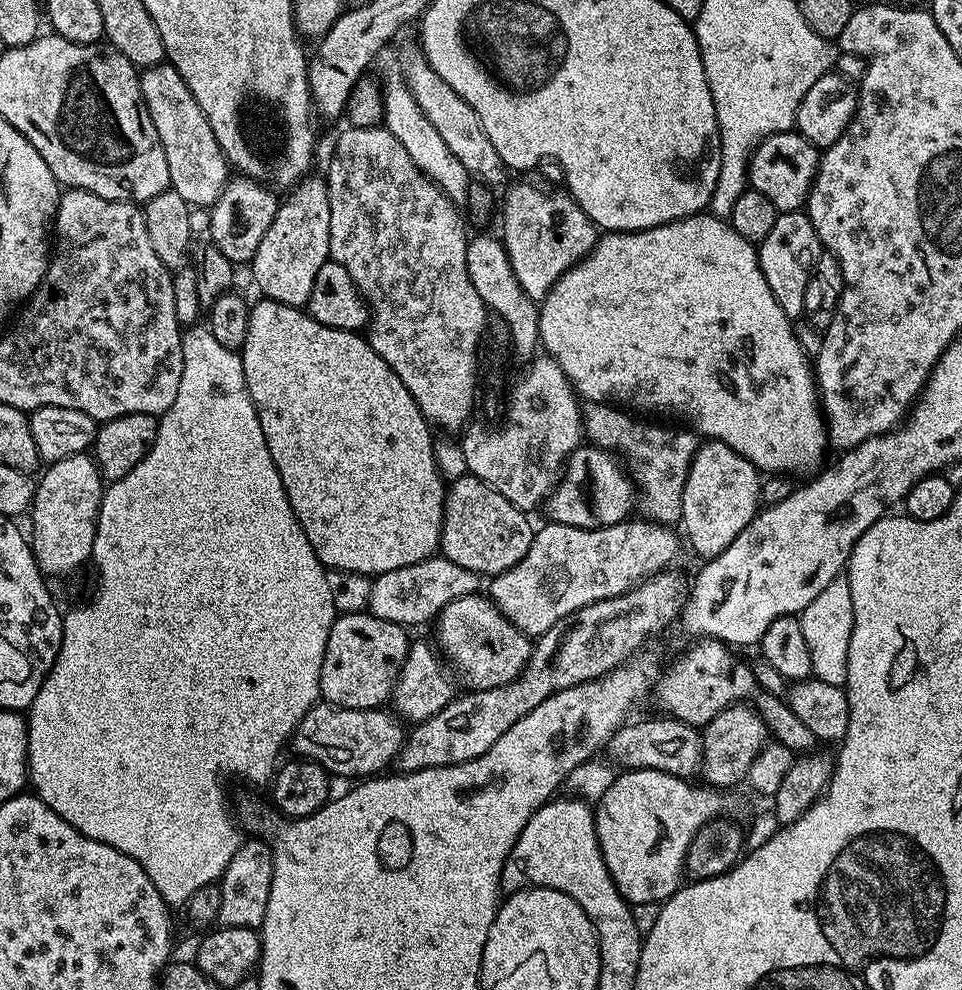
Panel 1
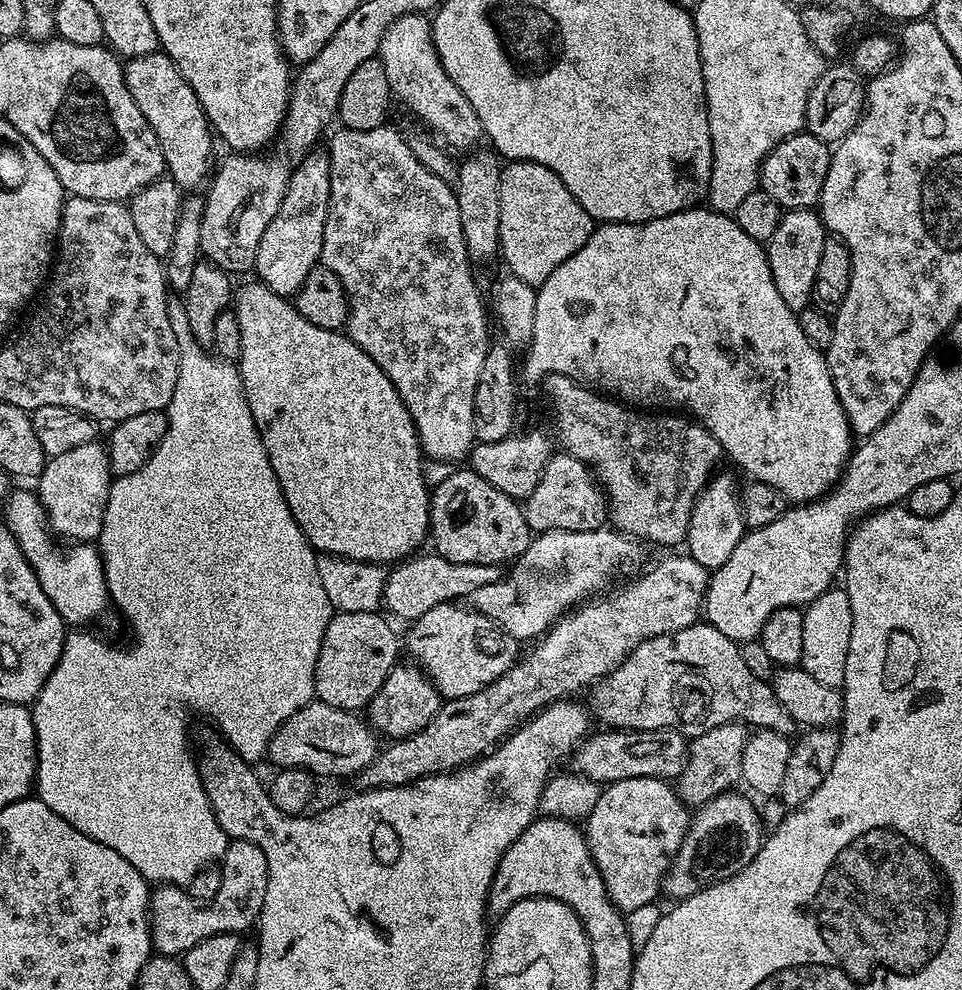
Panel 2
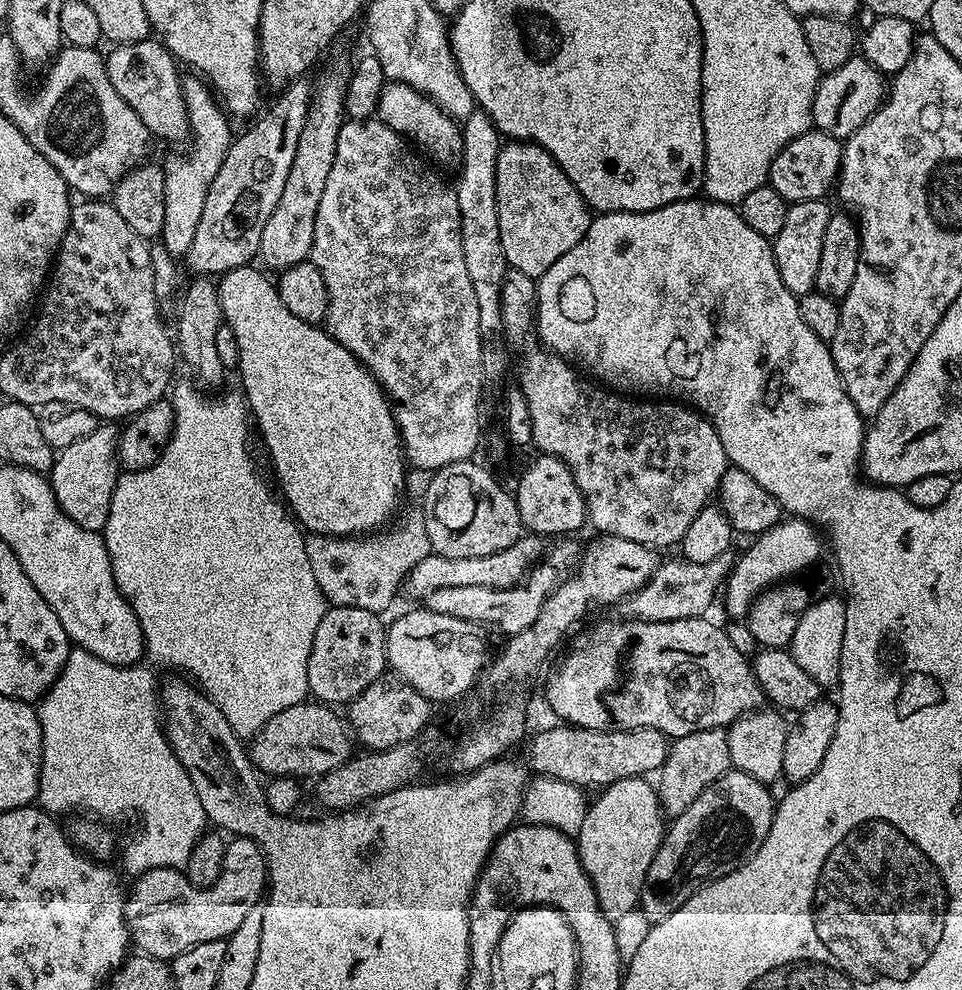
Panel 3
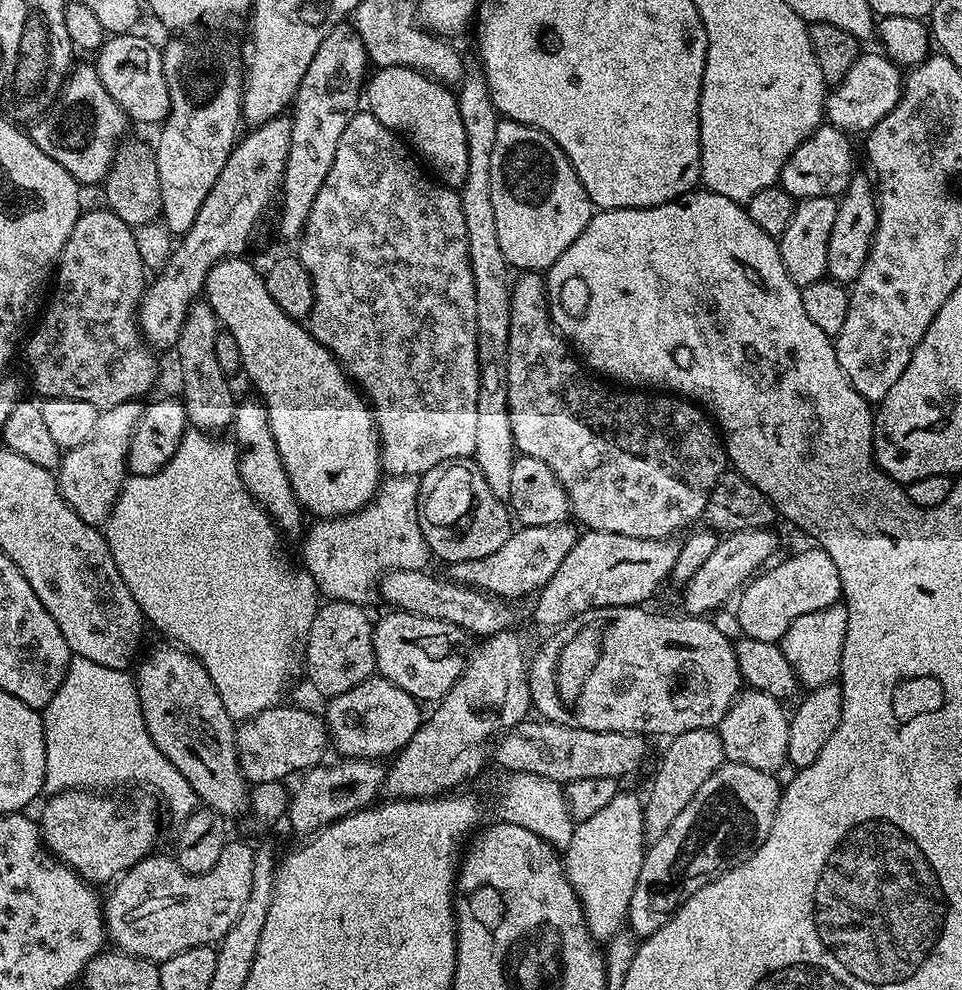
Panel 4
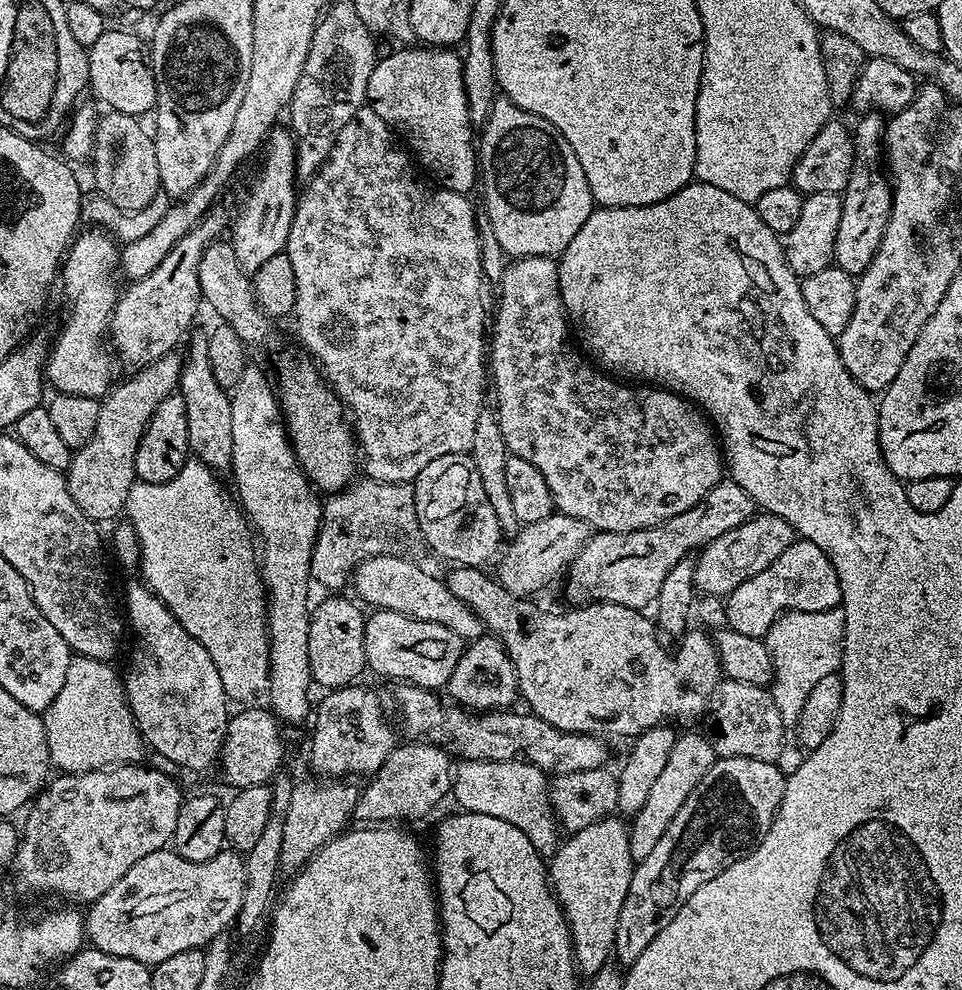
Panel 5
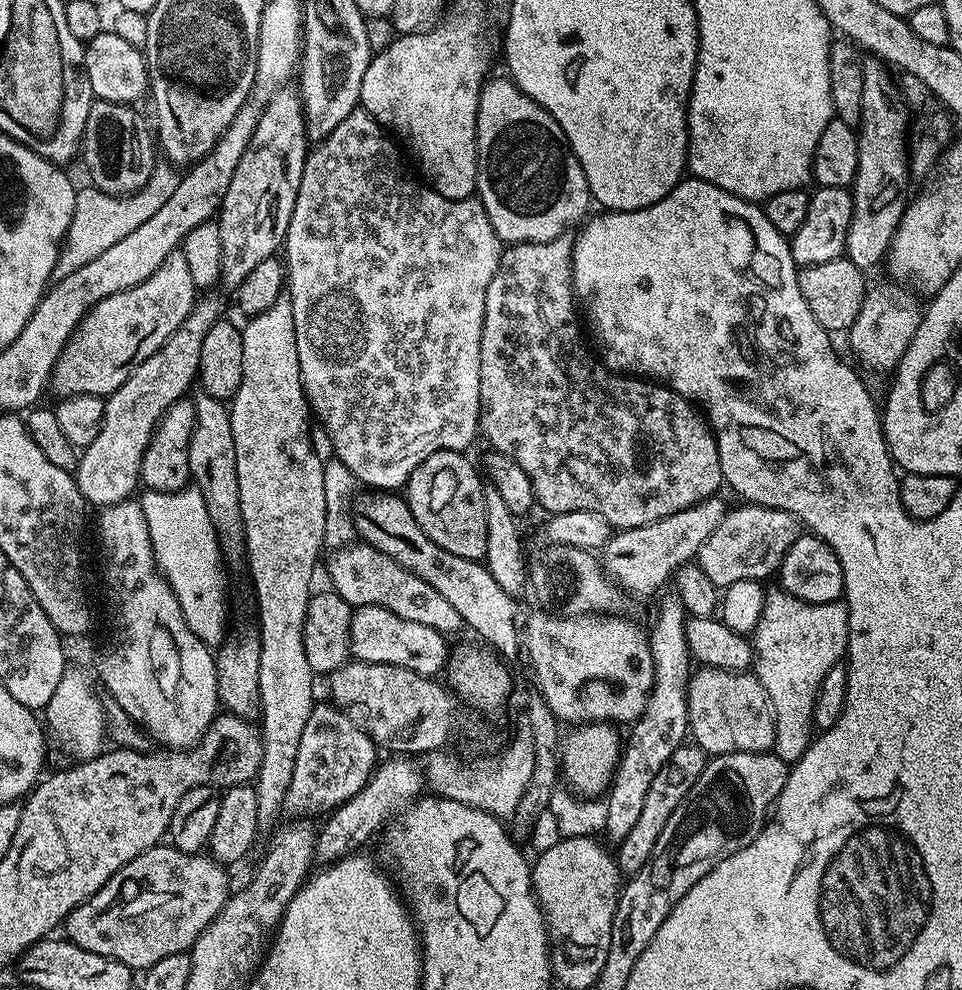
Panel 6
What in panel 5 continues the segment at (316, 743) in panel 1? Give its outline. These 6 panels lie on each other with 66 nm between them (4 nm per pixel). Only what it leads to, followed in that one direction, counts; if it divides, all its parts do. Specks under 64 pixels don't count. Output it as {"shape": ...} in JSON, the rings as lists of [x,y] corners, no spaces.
{"shape":[[[267,707],[248,708],[231,717],[228,722],[228,729],[224,734],[224,747],[220,753],[218,768],[224,771],[224,780],[233,784],[233,789],[249,788],[259,784],[268,784],[272,777],[281,771],[280,763],[284,760],[284,736],[280,733],[281,721],[272,715]]]}

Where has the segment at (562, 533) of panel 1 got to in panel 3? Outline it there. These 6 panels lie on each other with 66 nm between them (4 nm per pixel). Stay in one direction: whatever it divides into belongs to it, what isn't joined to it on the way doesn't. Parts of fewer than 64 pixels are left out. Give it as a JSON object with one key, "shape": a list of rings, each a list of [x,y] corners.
{"shape":[[[560,552],[552,564],[537,563],[513,588],[491,588],[490,586],[444,586],[423,597],[423,607],[434,614],[450,614],[450,618],[462,618],[489,629],[497,628],[505,637],[522,634],[522,630],[532,627],[532,623],[542,610],[546,598],[556,589],[562,579],[560,568],[566,567],[568,556]]]}

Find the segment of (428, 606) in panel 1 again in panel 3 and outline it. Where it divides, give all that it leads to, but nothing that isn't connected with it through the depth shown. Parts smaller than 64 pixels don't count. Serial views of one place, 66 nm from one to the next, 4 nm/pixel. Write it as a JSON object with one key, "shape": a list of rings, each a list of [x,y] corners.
{"shape":[[[535,534],[521,535],[514,546],[498,550],[494,554],[482,554],[478,558],[446,558],[431,554],[410,570],[406,579],[406,590],[412,596],[423,598],[444,586],[490,586],[491,588],[513,588],[524,579],[526,573],[537,563],[541,537]]]}

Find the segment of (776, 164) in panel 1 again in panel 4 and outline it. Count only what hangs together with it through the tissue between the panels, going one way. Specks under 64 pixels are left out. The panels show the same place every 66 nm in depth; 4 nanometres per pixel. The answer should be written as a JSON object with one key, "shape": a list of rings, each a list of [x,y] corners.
{"shape":[[[827,122],[821,123],[814,134],[810,134],[810,138],[806,138],[806,142],[794,150],[794,154],[786,158],[778,181],[779,187],[785,188],[797,202],[806,198],[841,197],[854,175],[852,140],[853,137],[842,129]]]}

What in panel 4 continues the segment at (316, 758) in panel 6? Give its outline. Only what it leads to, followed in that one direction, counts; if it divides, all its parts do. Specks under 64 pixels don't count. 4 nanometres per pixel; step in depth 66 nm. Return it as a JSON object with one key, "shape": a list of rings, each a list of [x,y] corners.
{"shape":[[[379,674],[358,682],[358,686],[346,690],[346,694],[331,697],[327,704],[322,719],[328,725],[331,747],[337,748],[339,755],[349,760],[383,761],[395,756],[410,738],[414,738],[422,723],[421,701]]]}

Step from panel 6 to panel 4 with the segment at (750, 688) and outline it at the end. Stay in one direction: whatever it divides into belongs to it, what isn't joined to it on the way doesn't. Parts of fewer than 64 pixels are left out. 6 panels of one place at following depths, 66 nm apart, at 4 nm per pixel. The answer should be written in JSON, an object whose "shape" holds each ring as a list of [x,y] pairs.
{"shape":[[[755,690],[741,691],[718,726],[725,757],[734,764],[754,766],[754,770],[766,770],[773,774],[779,773],[779,768],[786,764],[787,742],[790,740],[790,716],[787,711],[784,713],[784,707],[785,705],[781,701],[774,699],[774,697],[765,692]]]}

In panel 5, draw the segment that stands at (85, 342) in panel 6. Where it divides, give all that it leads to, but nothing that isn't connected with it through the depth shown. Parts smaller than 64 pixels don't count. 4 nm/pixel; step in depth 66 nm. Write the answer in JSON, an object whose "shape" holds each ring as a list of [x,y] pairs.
{"shape":[[[220,206],[213,207],[196,227],[191,228],[172,247],[170,254],[166,254],[166,258],[158,262],[155,270],[146,274],[146,278],[131,281],[125,292],[123,289],[112,312],[110,344],[115,355],[129,364],[129,369],[139,370],[145,364],[154,363],[173,351],[177,347],[176,343],[189,335],[188,327],[191,326],[196,311],[202,308],[198,286],[198,266],[202,262],[202,254],[212,241],[225,235],[229,224],[230,216],[227,216]]]}

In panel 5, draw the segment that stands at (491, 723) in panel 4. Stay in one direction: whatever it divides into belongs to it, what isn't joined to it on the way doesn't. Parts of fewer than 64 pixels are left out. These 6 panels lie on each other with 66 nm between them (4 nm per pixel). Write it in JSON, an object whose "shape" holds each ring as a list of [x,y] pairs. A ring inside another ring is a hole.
{"shape":[[[491,634],[479,636],[461,651],[458,666],[454,666],[454,674],[450,674],[448,679],[446,692],[452,695],[449,697],[461,708],[476,714],[504,710],[515,705],[512,703],[518,700],[516,671],[507,650],[497,636]],[[400,742],[395,750],[382,762],[377,772],[371,773],[372,780],[360,789],[360,797],[356,803],[354,816],[364,826],[384,826],[389,822],[408,822],[411,816],[424,816],[431,808],[443,802],[452,790],[452,769],[454,760],[443,748],[427,742]]]}

